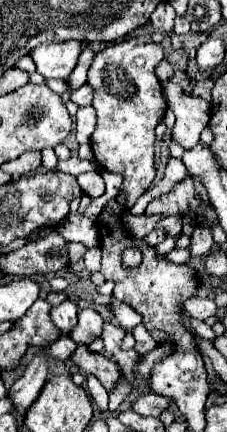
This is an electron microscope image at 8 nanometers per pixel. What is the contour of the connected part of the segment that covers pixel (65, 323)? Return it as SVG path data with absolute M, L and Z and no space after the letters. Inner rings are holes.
M64 299L60 305L52 307L50 315L52 315L52 321L56 323L56 327L60 327L62 335L66 335L76 325L76 313L78 313L76 303L70 299Z

